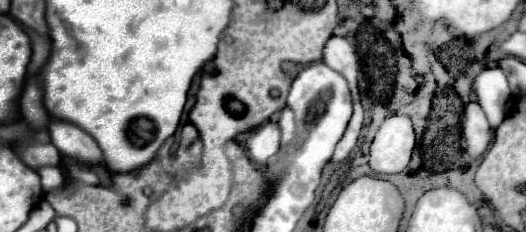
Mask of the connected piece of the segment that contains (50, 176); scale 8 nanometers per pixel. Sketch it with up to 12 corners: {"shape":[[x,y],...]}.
{"shape":[[56,166],[38,170],[44,192],[60,188],[64,174]]}

